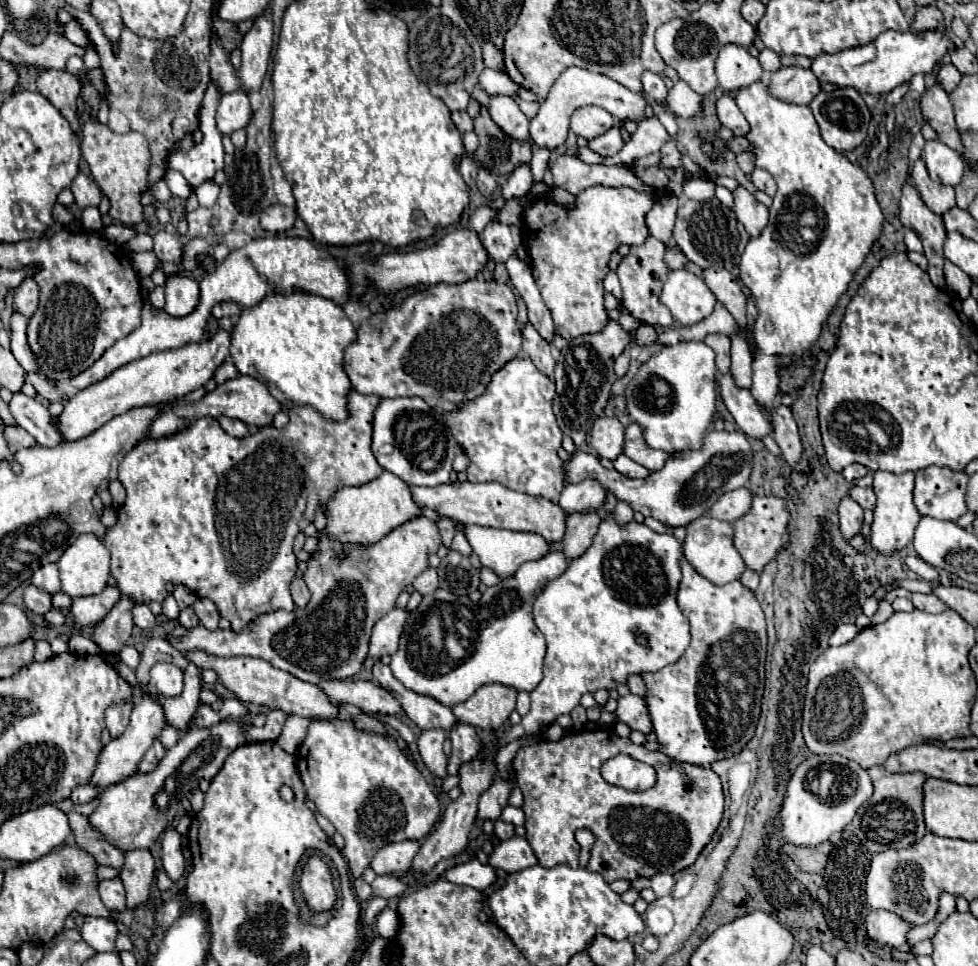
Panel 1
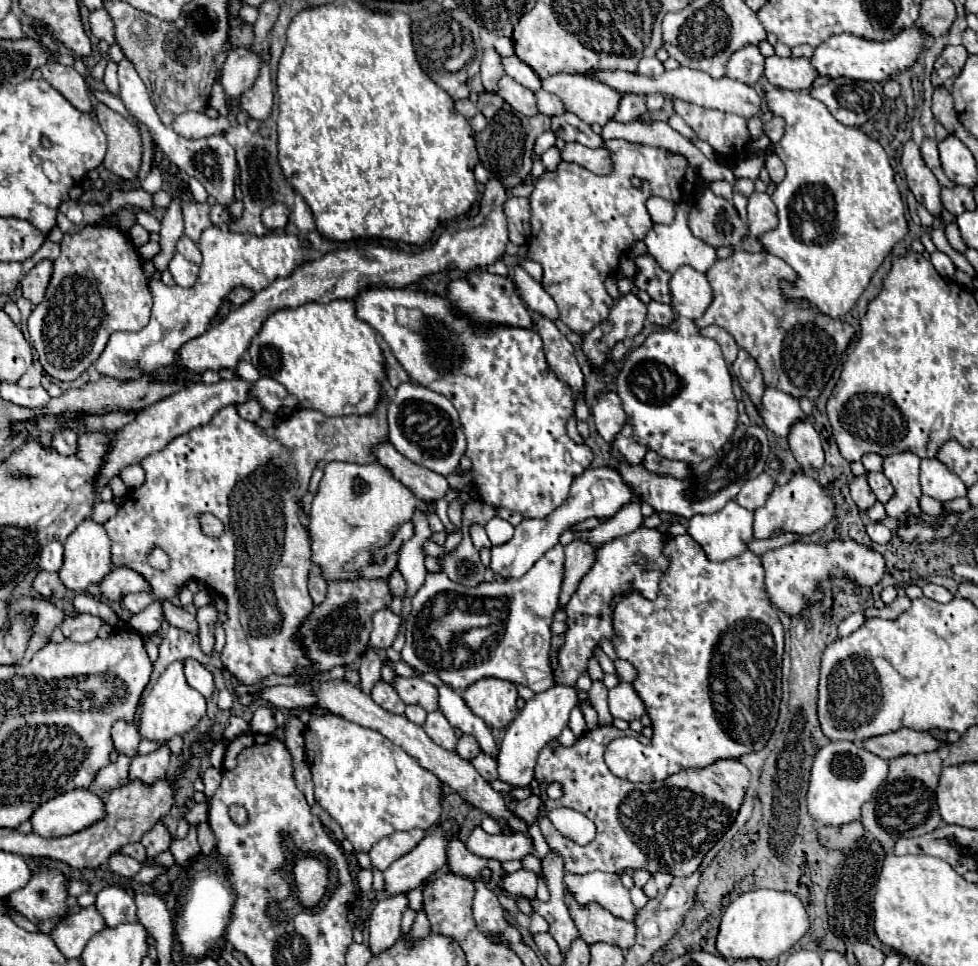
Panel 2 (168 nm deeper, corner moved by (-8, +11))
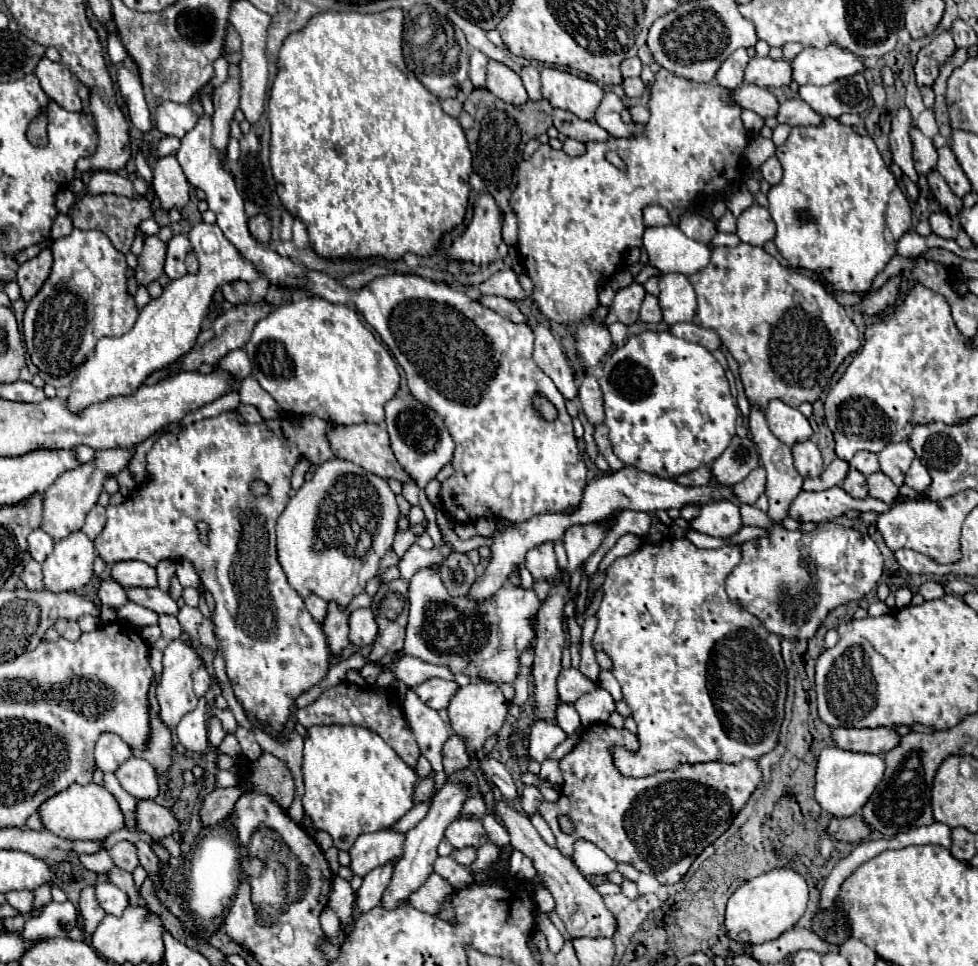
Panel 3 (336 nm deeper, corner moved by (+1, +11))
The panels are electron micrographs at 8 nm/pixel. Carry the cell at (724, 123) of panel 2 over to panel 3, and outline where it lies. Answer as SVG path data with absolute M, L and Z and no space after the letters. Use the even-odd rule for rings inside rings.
M660 69L656 73L656 81L652 85L652 93L650 93L650 121L646 125L646 133L644 137L636 137L636 139L614 139L610 137L608 141L602 141L602 143L586 143L586 153L582 157L568 157L564 155L564 151L554 151L550 149L548 145L540 145L536 149L536 153L528 159L528 161L522 161L520 167L518 167L518 185L512 193L512 199L510 199L510 207L512 211L516 213L518 217L518 227L520 227L520 237L518 237L518 249L524 257L524 269L526 273L530 275L532 283L534 283L534 293L532 293L532 299L536 303L536 307L540 309L542 315L546 315L548 319L556 321L556 323L564 323L564 325L570 325L570 323L582 323L586 319L592 319L596 307L600 305L598 303L598 287L600 283L604 283L618 267L620 259L622 259L622 253L626 249L632 249L632 247L642 247L642 209L646 205L662 205L664 209L668 209L670 217L674 223L678 223L680 215L684 215L690 207L690 203L694 201L694 197L698 193L708 193L712 197L722 197L724 191L740 181L742 173L744 173L744 163L742 163L742 151L748 143L748 131L744 129L742 125L742 119L740 119L740 107L732 107L728 103L724 103L724 95L728 95L728 89L722 89L718 83L694 83L694 81L688 81L684 77L678 77L666 69ZM608 151L616 151L620 155L620 159L626 163L626 171L620 171L616 169L612 163L606 161L606 153Z

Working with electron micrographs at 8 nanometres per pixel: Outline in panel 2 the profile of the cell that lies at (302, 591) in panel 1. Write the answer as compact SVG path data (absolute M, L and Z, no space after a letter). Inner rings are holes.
M311 573L311 577L309 577L309 593L311 593L311 599L313 599L315 605L325 599L327 581L319 573Z

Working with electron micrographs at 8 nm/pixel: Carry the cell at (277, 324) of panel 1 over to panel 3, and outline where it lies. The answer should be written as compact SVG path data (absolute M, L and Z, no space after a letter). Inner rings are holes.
M316 295L288 301L270 311L256 323L244 351L252 363L252 377L258 379L260 387L264 387L284 411L294 415L308 413L340 425L384 421L384 403L394 397L400 383L396 361L362 323L358 313L350 307L328 303Z

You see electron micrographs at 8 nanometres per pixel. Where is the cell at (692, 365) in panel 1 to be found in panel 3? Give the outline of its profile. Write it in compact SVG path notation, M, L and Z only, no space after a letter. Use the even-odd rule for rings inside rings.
M669 330L662 333L644 331L630 337L604 363L600 387L604 393L606 409L604 423L610 429L610 441L616 455L626 465L632 465L650 475L670 479L686 471L694 471L702 465L712 465L736 435L738 407L730 395L724 369L706 347L680 339Z

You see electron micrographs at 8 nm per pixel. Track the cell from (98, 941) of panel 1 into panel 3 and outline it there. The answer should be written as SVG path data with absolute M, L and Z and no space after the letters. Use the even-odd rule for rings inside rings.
M110 881L96 885L96 901L106 913L110 913L114 917L120 917L124 913L124 909L128 907L128 897L124 895L124 891L120 891Z

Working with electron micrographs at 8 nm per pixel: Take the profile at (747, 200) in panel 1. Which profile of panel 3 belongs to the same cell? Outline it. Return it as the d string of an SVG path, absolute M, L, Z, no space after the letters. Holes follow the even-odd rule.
M752 205L738 217L736 235L742 243L762 247L766 241L772 241L776 233L776 225L766 207Z

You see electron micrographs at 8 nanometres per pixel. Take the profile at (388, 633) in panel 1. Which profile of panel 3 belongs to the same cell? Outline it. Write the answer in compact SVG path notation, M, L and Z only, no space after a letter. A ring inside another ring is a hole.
M370 607L352 611L350 615L350 641L358 647L372 645L378 637L378 623Z

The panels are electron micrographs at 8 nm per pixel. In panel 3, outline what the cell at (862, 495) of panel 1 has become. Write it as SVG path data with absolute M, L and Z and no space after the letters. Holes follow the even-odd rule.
M872 473L866 477L866 485L868 485L868 494L874 499L880 499L884 503L894 503L898 499L904 499L904 495L900 493L900 489L884 475L884 473Z

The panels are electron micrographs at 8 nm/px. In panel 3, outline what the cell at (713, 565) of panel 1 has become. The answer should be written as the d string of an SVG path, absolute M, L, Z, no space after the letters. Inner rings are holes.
M730 499L706 503L700 515L688 521L688 529L710 537L720 537L720 539L732 537L734 533L740 531L740 527L742 527L740 507Z

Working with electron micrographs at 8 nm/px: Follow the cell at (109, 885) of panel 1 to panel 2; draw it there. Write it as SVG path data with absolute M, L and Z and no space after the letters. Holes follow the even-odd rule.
M115 853L115 855L109 859L109 869L111 869L113 873L123 875L123 877L133 877L133 875L141 869L141 863L135 861L135 859L129 857L129 855Z

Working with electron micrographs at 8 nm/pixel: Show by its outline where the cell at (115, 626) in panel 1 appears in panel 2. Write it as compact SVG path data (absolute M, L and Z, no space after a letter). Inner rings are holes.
M73 615L67 617L61 623L61 631L67 639L75 641L75 643L89 643L97 637L97 629L103 621L99 617L91 617L91 615Z

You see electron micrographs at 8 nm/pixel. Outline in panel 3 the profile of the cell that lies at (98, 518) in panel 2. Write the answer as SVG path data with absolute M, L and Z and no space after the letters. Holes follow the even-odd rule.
M94 505L90 509L90 513L86 515L86 523L82 527L82 531L90 537L90 539L96 539L96 535L104 529L104 523L106 523L106 507L102 505Z

